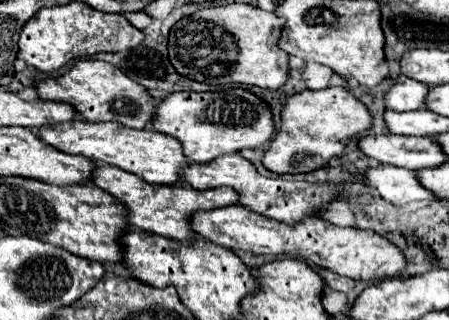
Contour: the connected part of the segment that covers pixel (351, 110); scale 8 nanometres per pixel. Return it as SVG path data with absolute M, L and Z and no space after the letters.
M328 87L320 91L306 89L288 97L282 111L282 125L270 143L264 165L272 173L308 173L326 167L332 159L340 159L348 141L372 131L372 111L344 87Z

